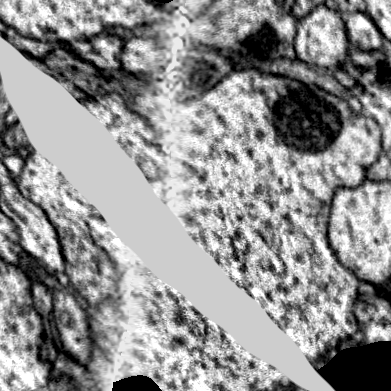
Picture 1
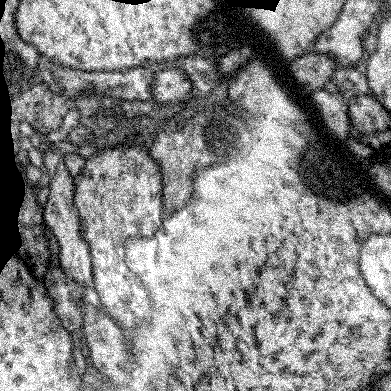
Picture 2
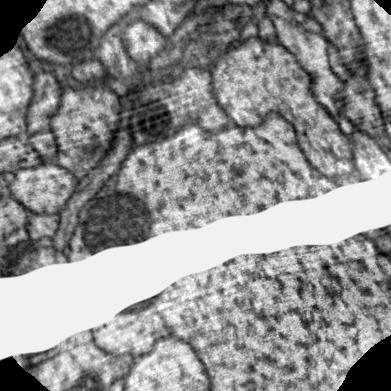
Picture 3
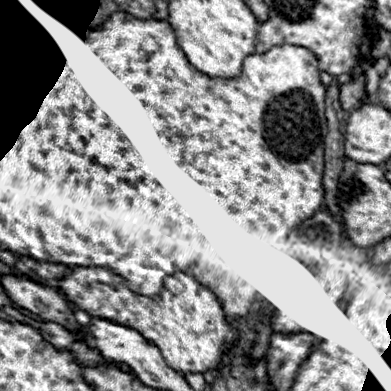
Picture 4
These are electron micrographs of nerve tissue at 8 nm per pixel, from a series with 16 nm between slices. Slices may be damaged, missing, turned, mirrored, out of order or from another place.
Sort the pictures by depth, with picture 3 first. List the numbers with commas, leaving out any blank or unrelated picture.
3, 2, 4, 1

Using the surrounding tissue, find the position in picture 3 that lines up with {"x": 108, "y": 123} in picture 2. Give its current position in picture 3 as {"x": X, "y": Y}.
{"x": 214, "y": 25}

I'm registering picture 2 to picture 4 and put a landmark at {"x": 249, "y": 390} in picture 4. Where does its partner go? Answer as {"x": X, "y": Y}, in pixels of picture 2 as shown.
{"x": 91, "y": 105}

